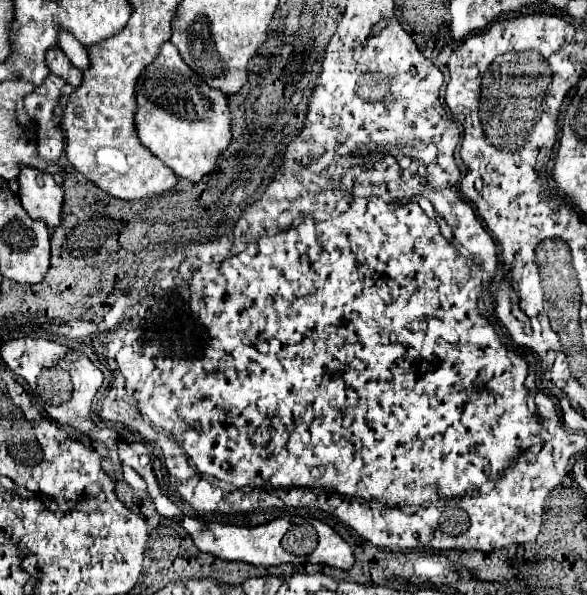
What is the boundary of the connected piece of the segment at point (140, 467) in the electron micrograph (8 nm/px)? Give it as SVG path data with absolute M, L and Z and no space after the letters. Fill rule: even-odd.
M122 444L118 454L120 454L120 460L132 466L144 480L148 480L148 476L154 476L152 456L144 444Z

